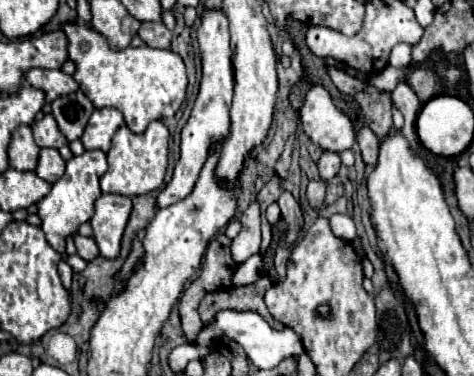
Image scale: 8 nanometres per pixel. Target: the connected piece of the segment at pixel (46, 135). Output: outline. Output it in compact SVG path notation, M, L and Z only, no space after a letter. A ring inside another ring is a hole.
M44 115L40 121L36 121L32 125L32 131L34 131L34 139L38 147L60 149L68 145L68 139L64 139L62 131L56 127L56 119L52 115Z

